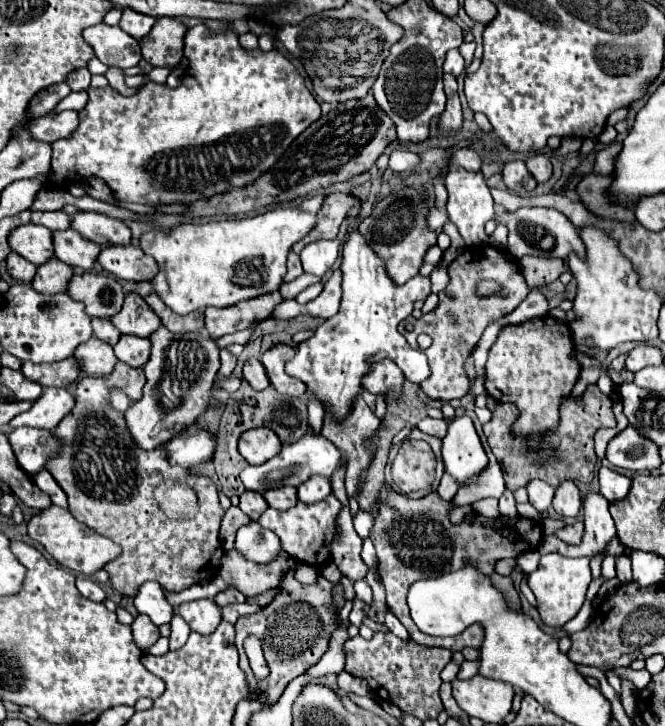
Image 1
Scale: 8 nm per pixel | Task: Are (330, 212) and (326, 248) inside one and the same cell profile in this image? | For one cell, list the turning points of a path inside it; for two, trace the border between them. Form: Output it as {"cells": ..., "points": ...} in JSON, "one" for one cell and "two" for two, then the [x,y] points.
{"cells":"two","points":[[300,254],[309,243],[318,241],[320,238],[335,238],[338,232],[340,232],[342,222],[346,219]]}

